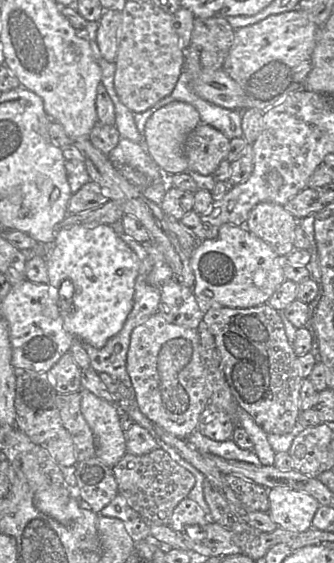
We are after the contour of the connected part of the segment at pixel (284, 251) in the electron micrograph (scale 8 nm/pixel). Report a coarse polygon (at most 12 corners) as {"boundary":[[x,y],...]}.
{"boundary":[[260,202],[245,227],[282,259],[295,249],[296,219]]}

